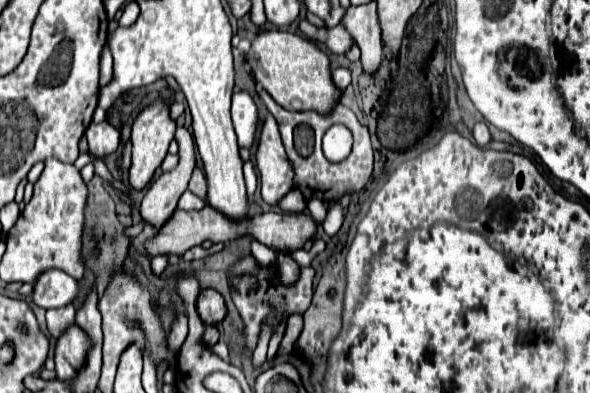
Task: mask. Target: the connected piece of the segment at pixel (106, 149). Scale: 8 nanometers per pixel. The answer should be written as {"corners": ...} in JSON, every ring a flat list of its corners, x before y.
{"corners":[[106,120,100,124,92,122,84,136,88,138,90,152,96,156,106,156,106,154,116,152,118,144,120,144,120,132]]}

